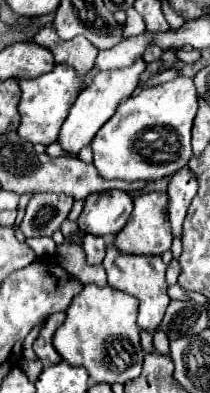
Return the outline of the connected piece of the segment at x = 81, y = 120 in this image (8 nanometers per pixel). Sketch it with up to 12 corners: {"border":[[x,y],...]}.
{"border":[[146,63],[98,73],[60,129],[80,153],[138,87]]}

